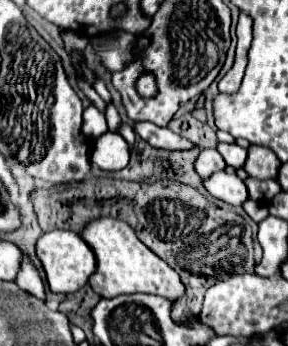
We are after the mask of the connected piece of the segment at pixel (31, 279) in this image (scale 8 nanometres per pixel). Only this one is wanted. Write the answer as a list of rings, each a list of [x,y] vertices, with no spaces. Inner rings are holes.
[[[21,252],[21,266],[19,266],[19,272],[17,272],[17,286],[23,288],[25,292],[45,300],[45,292],[43,292],[43,282],[41,282],[41,276],[37,272],[37,268],[33,266],[33,262],[29,260],[29,256],[25,252]]]

